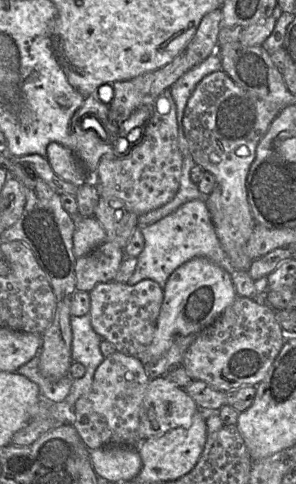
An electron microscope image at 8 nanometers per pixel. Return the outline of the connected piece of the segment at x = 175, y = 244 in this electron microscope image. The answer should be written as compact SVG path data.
M205 198L186 202L161 220L141 227L141 230L145 239L145 247L137 257L137 267L132 277L127 281L128 284L135 285L143 279L151 279L164 289L169 276L179 266L193 258L203 257L229 273L238 296L250 298L258 303L265 301L265 295L257 292L255 280L251 278L248 270L234 267L224 252Z

